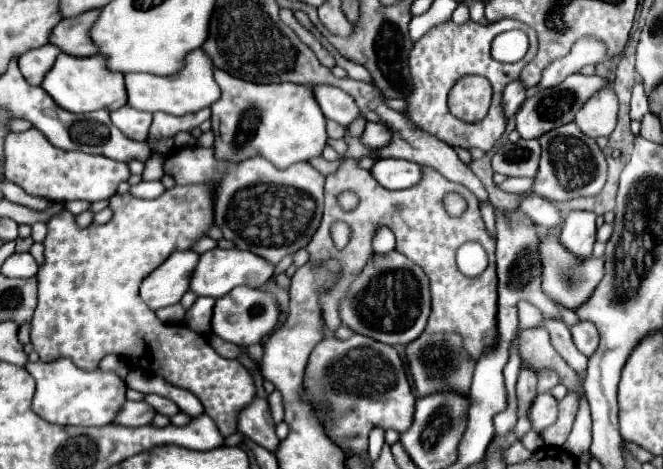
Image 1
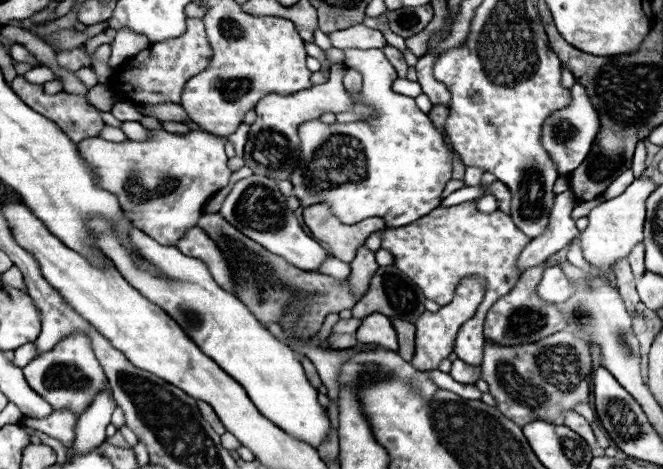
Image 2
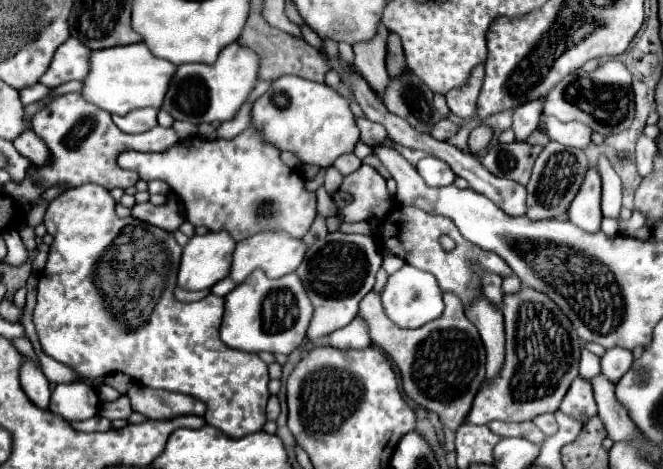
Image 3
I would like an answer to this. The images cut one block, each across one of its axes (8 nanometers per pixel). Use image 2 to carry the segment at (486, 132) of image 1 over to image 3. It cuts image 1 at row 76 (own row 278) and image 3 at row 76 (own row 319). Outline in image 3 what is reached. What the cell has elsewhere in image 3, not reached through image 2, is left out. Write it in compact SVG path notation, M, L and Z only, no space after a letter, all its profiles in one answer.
M478 64L474 70L472 70L472 76L468 80L468 84L460 90L450 90L446 94L446 102L448 102L448 108L458 116L458 118L472 118L476 114L476 100L478 100L478 94L480 94L480 88L482 88L482 82L484 82L484 64Z

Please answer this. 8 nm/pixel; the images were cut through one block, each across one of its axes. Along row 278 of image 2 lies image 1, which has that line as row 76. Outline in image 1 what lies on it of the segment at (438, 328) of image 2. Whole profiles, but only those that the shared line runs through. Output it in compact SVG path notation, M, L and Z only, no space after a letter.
M462 76L448 94L450 112L464 122L478 122L486 116L492 88L480 76Z

